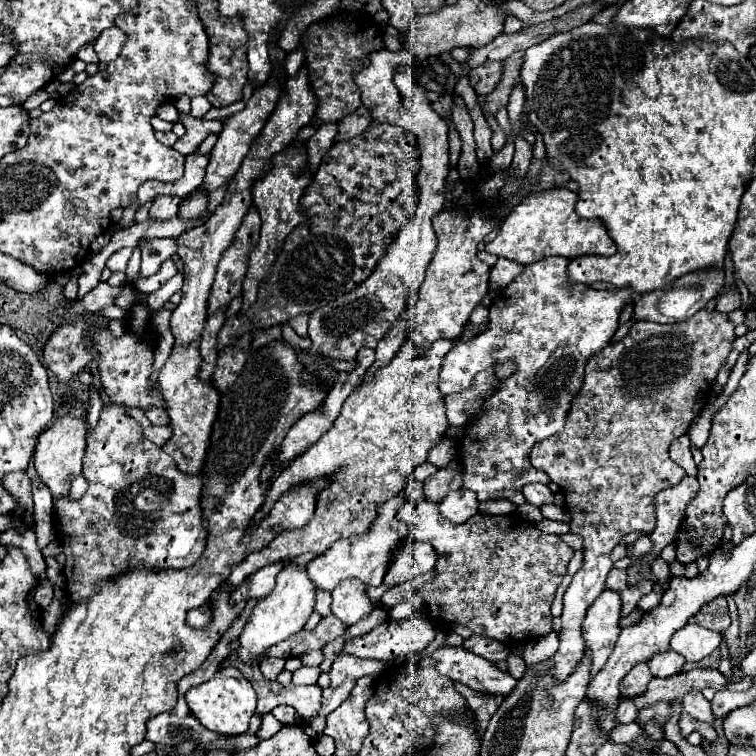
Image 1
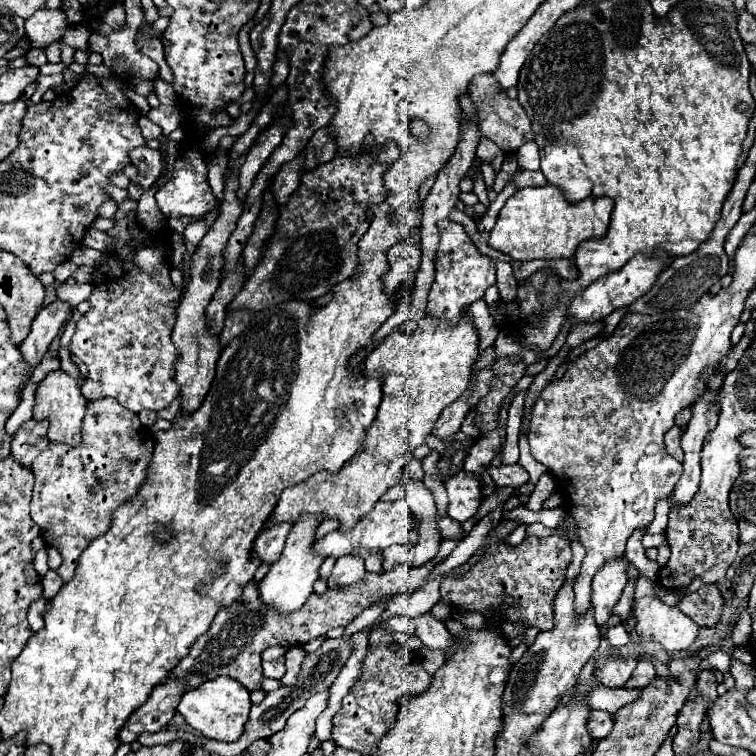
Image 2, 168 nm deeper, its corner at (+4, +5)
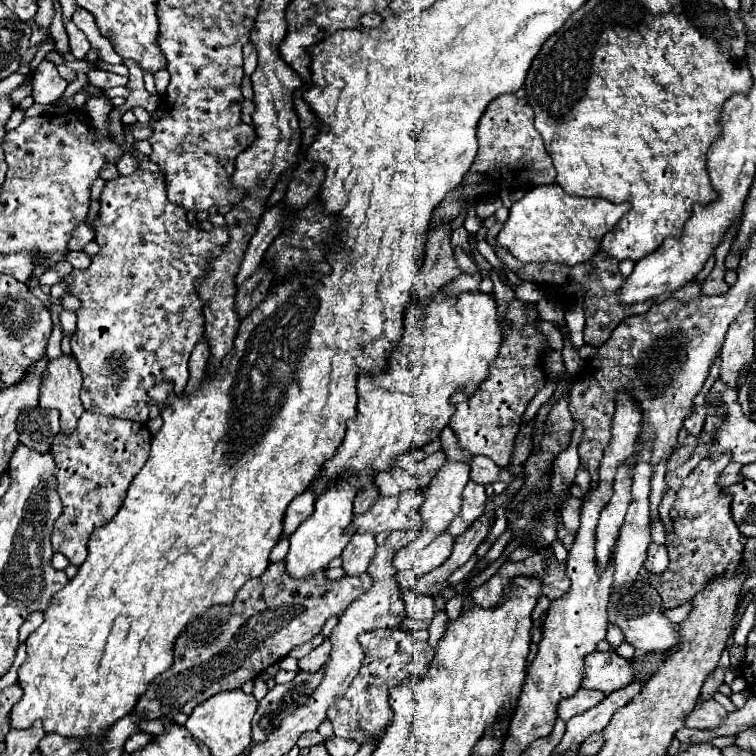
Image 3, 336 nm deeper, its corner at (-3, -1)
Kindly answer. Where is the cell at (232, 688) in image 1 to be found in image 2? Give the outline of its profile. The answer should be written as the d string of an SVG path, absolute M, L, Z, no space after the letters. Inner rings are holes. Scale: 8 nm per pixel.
M209 679L209 683L201 683L197 691L185 691L177 711L185 717L185 721L201 731L205 737L213 737L219 741L237 741L243 733L245 721L249 717L251 699L249 691L241 687L235 679Z

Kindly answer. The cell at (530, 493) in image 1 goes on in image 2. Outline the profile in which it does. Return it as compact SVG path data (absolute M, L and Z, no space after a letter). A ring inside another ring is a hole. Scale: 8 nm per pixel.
M499 465L499 467L489 467L489 473L493 477L493 481L503 487L503 485L511 485L511 487L521 487L529 481L529 473L519 465Z

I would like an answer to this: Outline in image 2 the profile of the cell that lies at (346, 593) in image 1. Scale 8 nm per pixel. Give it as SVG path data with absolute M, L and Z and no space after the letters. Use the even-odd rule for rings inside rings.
M345 555L343 559L337 559L331 577L327 579L329 589L341 589L341 587L349 587L353 583L361 583L361 579L365 579L365 567L363 567L363 559L353 557L353 555Z

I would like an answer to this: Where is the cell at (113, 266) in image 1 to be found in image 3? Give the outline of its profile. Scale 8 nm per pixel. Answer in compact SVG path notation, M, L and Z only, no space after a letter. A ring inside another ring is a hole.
M70 251L68 263L70 263L74 269L86 269L86 267L90 265L90 257L88 257L84 251Z

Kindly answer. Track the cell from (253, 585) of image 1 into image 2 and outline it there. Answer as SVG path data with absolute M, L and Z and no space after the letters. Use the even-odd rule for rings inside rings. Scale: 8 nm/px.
M279 523L279 525L267 525L253 543L253 555L251 559L257 559L259 563L271 565L279 559L281 549L285 545L285 539L291 531L291 523Z

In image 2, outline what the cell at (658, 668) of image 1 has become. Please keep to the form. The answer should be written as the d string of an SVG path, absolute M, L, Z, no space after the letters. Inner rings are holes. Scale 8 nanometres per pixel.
M641 659L639 665L635 667L629 683L627 683L625 687L645 687L645 685L649 685L655 677L657 677L657 675L655 675L655 665L653 665L653 661Z

